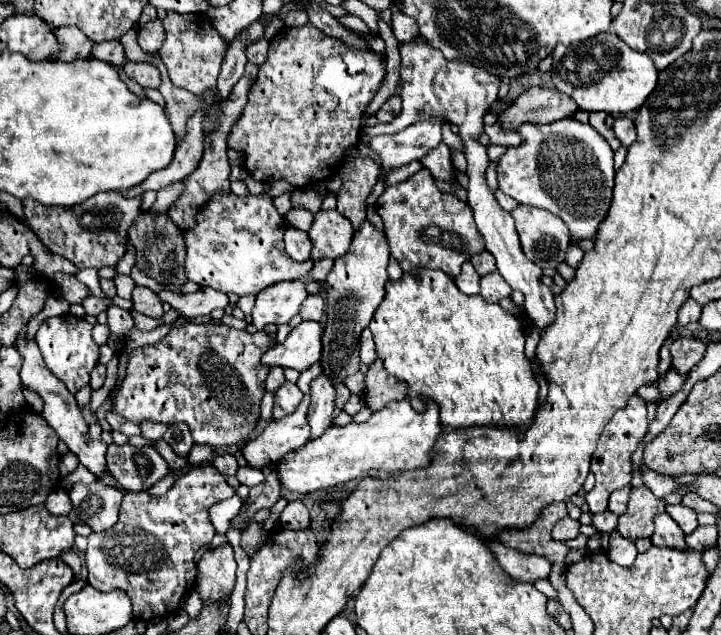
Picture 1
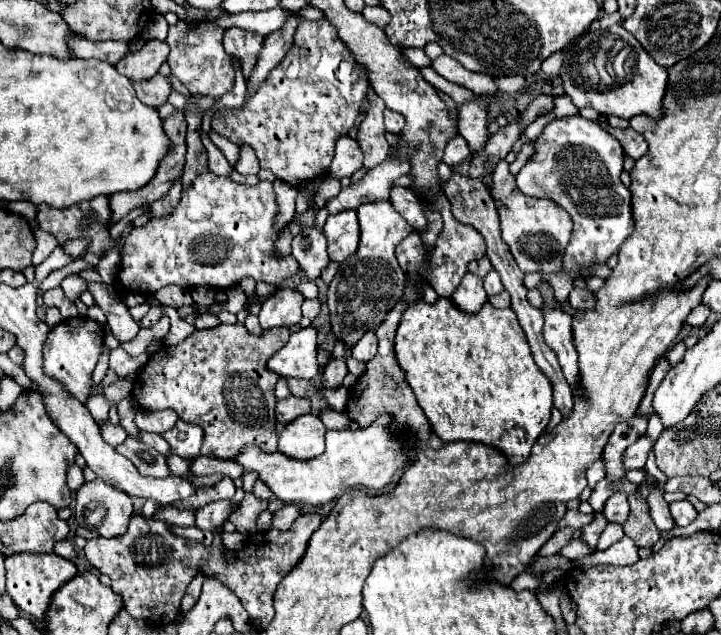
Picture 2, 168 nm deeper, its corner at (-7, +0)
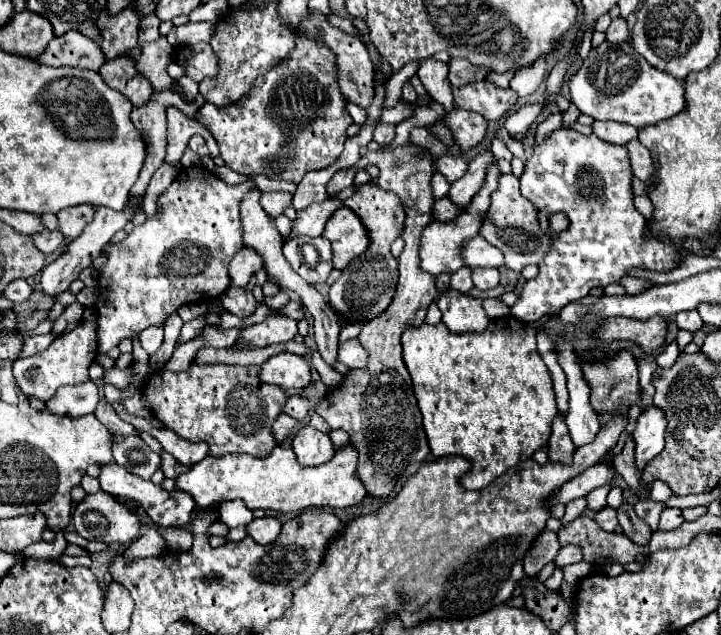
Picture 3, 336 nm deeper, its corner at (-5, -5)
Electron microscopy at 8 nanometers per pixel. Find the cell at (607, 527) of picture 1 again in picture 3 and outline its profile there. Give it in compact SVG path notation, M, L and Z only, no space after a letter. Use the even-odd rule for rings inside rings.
M566 545L560 549L560 553L556 555L556 567L566 567L570 563L578 563L582 561L582 547L578 545Z

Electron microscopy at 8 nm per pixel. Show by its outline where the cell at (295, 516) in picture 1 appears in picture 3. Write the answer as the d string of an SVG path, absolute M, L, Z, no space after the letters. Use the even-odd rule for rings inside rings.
M266 515L266 517L262 517L262 519L254 519L254 521L248 525L248 535L250 535L256 543L260 543L260 545L268 545L268 543L272 543L272 541L278 537L280 529L282 529L282 521L280 521L278 517Z

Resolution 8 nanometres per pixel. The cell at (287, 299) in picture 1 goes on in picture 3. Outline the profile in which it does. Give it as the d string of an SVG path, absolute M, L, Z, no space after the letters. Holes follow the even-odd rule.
M270 313L262 323L250 325L240 331L240 341L254 347L266 347L272 343L286 343L298 333L296 321L282 313Z

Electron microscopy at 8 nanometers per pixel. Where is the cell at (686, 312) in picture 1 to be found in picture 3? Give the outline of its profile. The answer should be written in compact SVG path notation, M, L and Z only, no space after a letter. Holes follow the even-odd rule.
M692 309L692 311L688 311L688 313L678 313L678 315L676 315L676 325L678 325L680 329L686 329L686 331L690 331L690 333L696 333L696 331L702 329L704 323L700 321L698 311Z

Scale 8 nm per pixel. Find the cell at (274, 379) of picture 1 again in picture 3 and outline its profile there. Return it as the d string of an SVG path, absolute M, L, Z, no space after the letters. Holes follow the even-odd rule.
M296 393L296 395L288 397L286 407L284 407L284 413L288 413L290 417L294 417L294 419L298 419L298 421L304 421L304 419L308 417L308 411L310 411L310 409L312 409L312 405L310 405L308 395Z

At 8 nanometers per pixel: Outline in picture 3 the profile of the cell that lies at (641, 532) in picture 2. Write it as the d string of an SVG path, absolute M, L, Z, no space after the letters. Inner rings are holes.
M622 503L618 507L618 521L624 531L624 535L634 541L636 545L648 545L652 537L652 529L644 519L640 519L630 503Z

